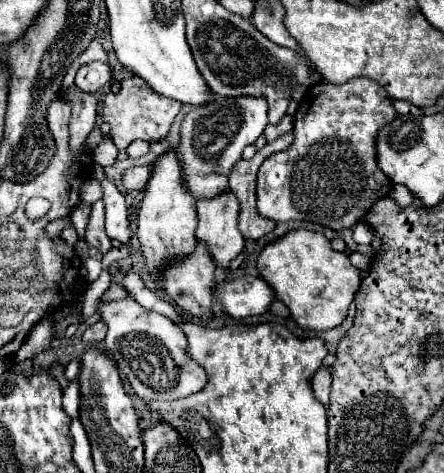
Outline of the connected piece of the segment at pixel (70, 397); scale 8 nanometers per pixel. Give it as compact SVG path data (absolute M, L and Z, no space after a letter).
M70 381L70 387L64 391L64 411L70 417L78 417L78 407L80 407L80 395L78 395L78 383Z

